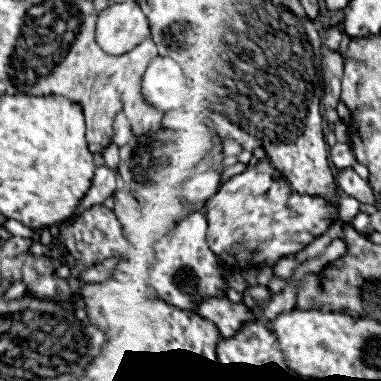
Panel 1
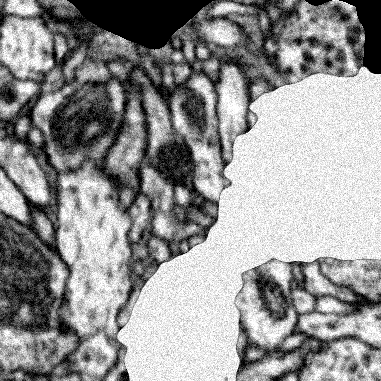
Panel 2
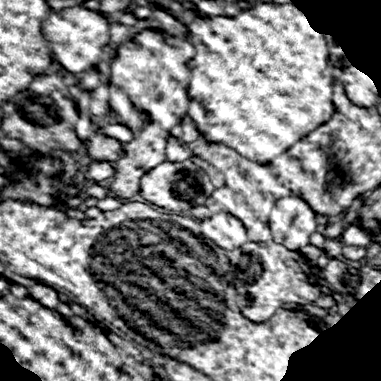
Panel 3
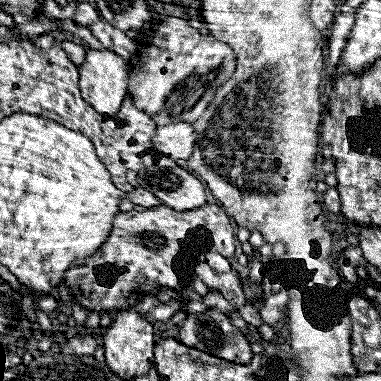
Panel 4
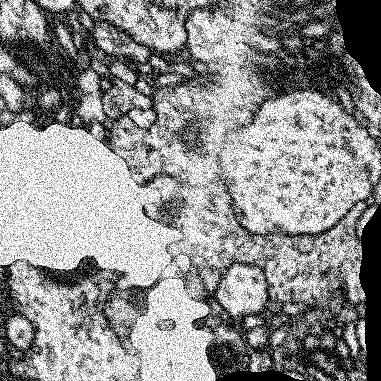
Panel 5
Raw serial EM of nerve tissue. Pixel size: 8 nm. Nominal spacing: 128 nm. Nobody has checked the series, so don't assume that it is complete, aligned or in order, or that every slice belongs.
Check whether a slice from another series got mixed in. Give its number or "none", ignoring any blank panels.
2

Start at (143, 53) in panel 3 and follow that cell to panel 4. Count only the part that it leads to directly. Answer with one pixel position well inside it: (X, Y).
(155, 245)

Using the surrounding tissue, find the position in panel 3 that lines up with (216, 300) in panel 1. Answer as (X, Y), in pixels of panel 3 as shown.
(3, 114)

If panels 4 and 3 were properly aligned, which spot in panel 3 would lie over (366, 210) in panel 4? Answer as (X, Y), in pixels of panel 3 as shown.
(12, 305)

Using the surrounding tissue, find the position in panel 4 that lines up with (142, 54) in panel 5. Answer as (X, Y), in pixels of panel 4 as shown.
(204, 329)

